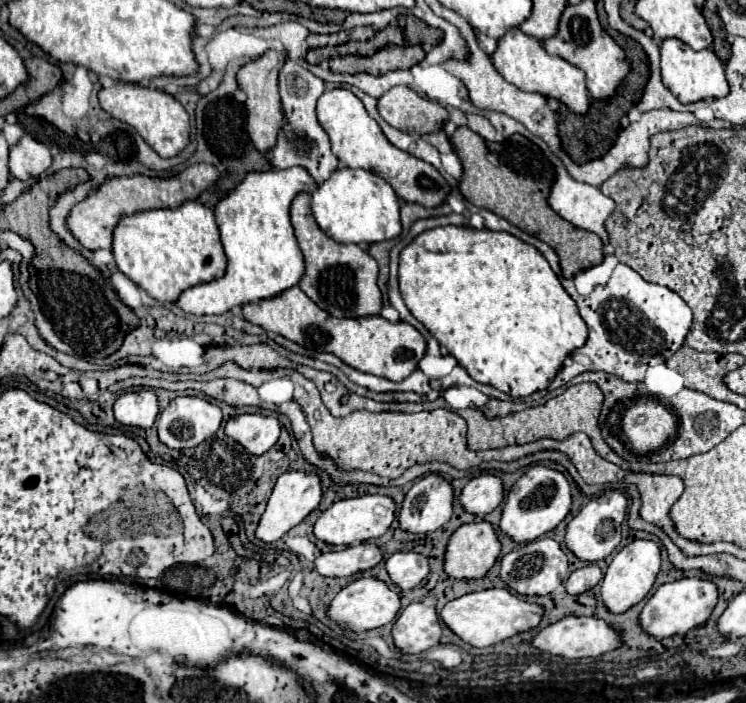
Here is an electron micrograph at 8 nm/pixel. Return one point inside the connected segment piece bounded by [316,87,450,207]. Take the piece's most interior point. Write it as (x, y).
(357, 141)

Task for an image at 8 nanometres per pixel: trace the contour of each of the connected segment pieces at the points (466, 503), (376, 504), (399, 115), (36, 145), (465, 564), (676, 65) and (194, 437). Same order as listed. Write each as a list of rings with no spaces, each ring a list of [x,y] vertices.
[[[482,473],[462,489],[460,503],[468,513],[490,513],[504,501],[504,483],[492,473]]]
[[[364,495],[364,497],[352,497],[352,499],[342,499],[336,501],[330,509],[326,509],[316,525],[314,525],[314,535],[330,545],[352,545],[352,543],[362,543],[374,537],[382,537],[392,521],[396,519],[396,503],[390,497],[384,495]]]
[[[390,87],[378,99],[380,117],[406,133],[434,133],[448,121],[448,111],[440,103],[420,97],[410,87]]]
[[[28,133],[10,147],[10,175],[18,179],[36,179],[52,163],[48,145],[36,141]]]
[[[472,521],[458,527],[450,537],[444,569],[456,579],[480,579],[496,563],[500,549],[502,543],[492,523]]]
[[[664,39],[660,43],[660,69],[662,69],[664,85],[682,103],[694,103],[694,101],[706,99],[706,97],[728,95],[728,81],[724,77],[724,65],[710,47],[702,49],[702,51],[694,51],[680,39]]]
[[[182,395],[182,397],[172,399],[170,405],[158,415],[156,429],[158,429],[158,437],[164,445],[168,445],[172,449],[190,449],[190,447],[196,447],[198,443],[202,443],[204,439],[212,437],[218,431],[220,423],[222,423],[222,411],[218,405],[214,405],[206,399],[194,397],[194,395]]]

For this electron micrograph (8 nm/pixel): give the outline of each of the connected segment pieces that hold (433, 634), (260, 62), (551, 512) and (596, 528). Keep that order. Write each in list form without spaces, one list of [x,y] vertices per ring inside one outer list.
[[[426,599],[410,603],[398,615],[392,627],[392,637],[402,653],[422,653],[432,645],[438,645],[442,627],[436,605],[426,603]]]
[[[268,49],[258,59],[242,65],[236,75],[238,87],[246,93],[246,101],[244,101],[244,107],[248,113],[246,131],[248,131],[252,145],[262,153],[266,153],[274,147],[276,133],[282,127],[282,111],[280,111],[280,95],[278,95],[278,71],[280,71],[282,63],[284,63],[284,59],[278,59],[278,51]]]
[[[532,465],[508,491],[502,509],[500,529],[514,541],[528,543],[552,531],[568,515],[570,507],[572,507],[570,481],[564,477],[564,473],[546,465]]]
[[[614,489],[614,491],[602,493],[600,497],[590,499],[582,507],[582,511],[568,523],[566,547],[586,563],[596,563],[600,559],[606,559],[620,545],[626,511],[628,511],[628,497],[624,495],[624,491]]]

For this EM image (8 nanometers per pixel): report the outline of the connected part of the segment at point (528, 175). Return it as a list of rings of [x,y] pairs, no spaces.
[[[456,127],[450,137],[454,153],[460,157],[464,173],[458,181],[458,191],[476,207],[488,209],[522,231],[536,235],[540,241],[548,243],[560,257],[562,275],[574,277],[576,271],[588,269],[604,259],[602,241],[598,235],[576,229],[572,223],[564,221],[546,203],[550,183],[554,179],[554,169],[550,161],[540,153],[536,143],[522,135],[512,135],[502,143],[486,143],[468,127]]]

